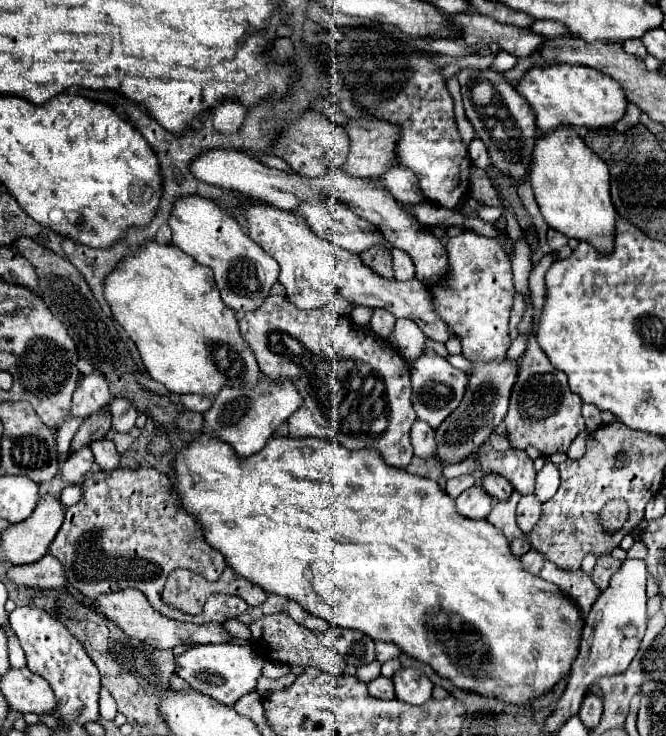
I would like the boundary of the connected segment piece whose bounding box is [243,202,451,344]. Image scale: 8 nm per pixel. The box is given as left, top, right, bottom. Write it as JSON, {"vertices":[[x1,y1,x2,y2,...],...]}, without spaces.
{"vertices":[[251,202,245,204,245,212,243,218,247,220,249,226,249,236,253,236,253,240,257,244,261,244,261,248,273,256,279,266,281,266,281,274,279,274,279,282,285,286,287,290,287,298,297,304,297,308,321,308,325,306,333,296,345,296,347,300,355,302,355,304,363,304,363,306,371,306,371,308,385,308,389,310,395,318,409,318,413,320,427,338,445,344,451,338,451,332,447,328,447,324,437,316,435,308,433,308,433,296,431,292,421,286,421,282,417,278,409,280,409,282,397,282,397,280,385,280,377,274,371,272,371,268,367,268,361,258,357,258,355,254,351,254,349,250,343,250,335,244,329,244,329,240,319,238,303,218,275,208,271,204,263,204,263,202]]}

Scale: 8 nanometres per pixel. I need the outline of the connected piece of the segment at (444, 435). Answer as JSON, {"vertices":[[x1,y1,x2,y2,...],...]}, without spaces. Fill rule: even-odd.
{"vertices":[[493,362,493,364,473,364,469,372,469,384,463,402,457,410,435,430,437,460,441,464,455,464,469,458,503,422,507,414,509,396,513,384,517,382,517,362]]}

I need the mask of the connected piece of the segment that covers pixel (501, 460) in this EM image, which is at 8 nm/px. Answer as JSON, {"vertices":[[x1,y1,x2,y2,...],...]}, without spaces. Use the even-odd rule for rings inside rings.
{"vertices":[[485,442,473,456,477,456,479,476,501,474,507,478,519,494,533,494,535,488,535,468,533,460,517,448,509,448,505,452,497,452]]}

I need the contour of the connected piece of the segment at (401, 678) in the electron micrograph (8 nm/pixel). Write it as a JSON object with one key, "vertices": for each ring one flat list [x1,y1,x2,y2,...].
{"vertices":[[401,668,393,676,393,682,395,682,397,700,401,702,425,704,431,698,431,690,433,690,431,680,415,668]]}

